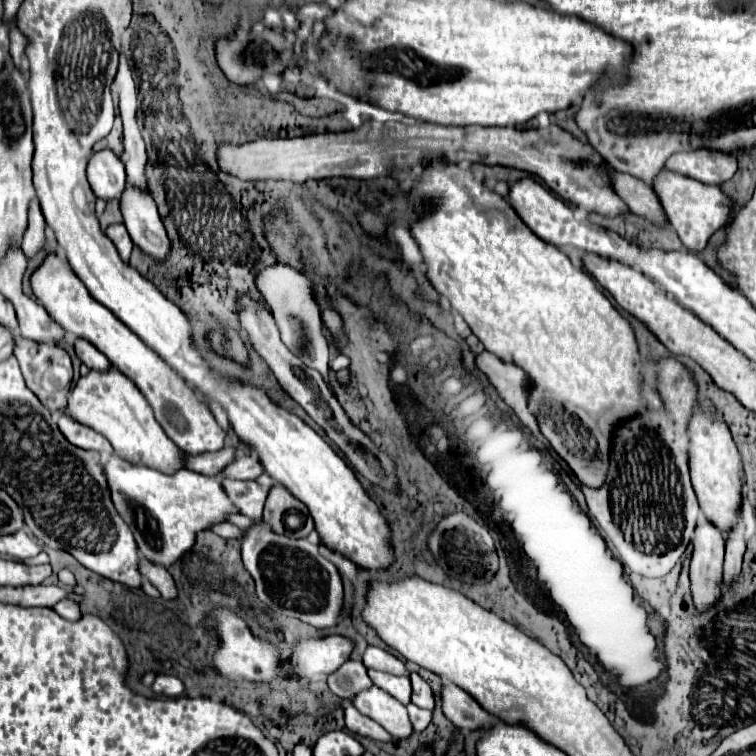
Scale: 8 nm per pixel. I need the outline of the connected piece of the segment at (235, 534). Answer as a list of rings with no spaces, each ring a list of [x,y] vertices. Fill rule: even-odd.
[[[227,522],[215,524],[215,526],[209,528],[209,530],[215,532],[217,536],[223,536],[223,538],[239,538],[239,536],[241,536],[241,530],[239,530],[237,526],[233,526],[233,524],[227,524]]]

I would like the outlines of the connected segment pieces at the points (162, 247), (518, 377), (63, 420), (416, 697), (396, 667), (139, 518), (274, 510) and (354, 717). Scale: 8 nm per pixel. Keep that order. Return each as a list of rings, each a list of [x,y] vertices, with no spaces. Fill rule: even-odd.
[[[127,186],[127,190],[123,192],[123,198],[121,198],[121,212],[123,212],[123,218],[125,218],[123,224],[127,226],[133,244],[139,246],[155,262],[169,260],[169,256],[171,256],[171,242],[167,238],[165,226],[161,222],[161,216],[157,212],[157,204],[153,202],[153,198],[151,196],[141,196],[141,192],[129,192],[129,186]]]
[[[483,352],[477,356],[477,366],[481,372],[487,374],[489,382],[497,388],[499,396],[515,410],[515,414],[521,418],[521,422],[533,432],[533,436],[539,440],[543,438],[535,414],[527,406],[527,396],[531,390],[531,380],[529,374],[513,364],[513,362],[503,362],[491,352]]]
[[[61,416],[59,422],[57,422],[61,434],[77,448],[83,448],[83,450],[93,450],[100,456],[101,454],[111,454],[113,452],[113,446],[109,444],[109,440],[105,440],[103,434],[99,432],[93,432],[93,428],[87,428],[87,426],[81,426],[73,420],[69,420],[69,416]]]
[[[411,672],[411,684],[413,684],[413,694],[411,694],[411,702],[419,708],[425,710],[433,710],[435,700],[433,700],[433,692],[429,688],[429,684],[415,672]]]
[[[367,646],[367,650],[363,652],[363,664],[367,668],[375,668],[381,672],[397,674],[397,676],[405,674],[405,664],[397,656],[393,656],[391,652],[383,648],[375,648],[375,646]]]
[[[123,458],[103,460],[103,474],[107,478],[115,510],[135,536],[147,544],[137,544],[139,554],[155,564],[169,566],[183,552],[193,546],[195,534],[209,528],[213,522],[223,522],[225,514],[233,512],[229,498],[215,478],[189,472],[185,468],[175,474],[163,474],[143,464],[131,464]]]
[[[275,484],[275,486],[269,490],[267,502],[265,502],[265,522],[267,522],[275,532],[285,534],[283,514],[289,512],[289,510],[297,510],[297,512],[309,516],[307,506],[305,506],[301,500],[297,500],[285,486]]]
[[[355,706],[345,708],[345,724],[351,732],[355,732],[359,736],[367,736],[367,738],[373,738],[373,740],[391,740],[391,734],[385,728],[381,728],[369,716],[361,714]]]

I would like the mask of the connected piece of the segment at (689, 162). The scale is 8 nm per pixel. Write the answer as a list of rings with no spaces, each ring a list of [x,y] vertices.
[[[697,150],[697,152],[679,152],[677,156],[671,156],[665,164],[675,174],[721,186],[723,182],[731,180],[738,170],[735,156],[723,156],[721,152],[709,152],[709,150]]]

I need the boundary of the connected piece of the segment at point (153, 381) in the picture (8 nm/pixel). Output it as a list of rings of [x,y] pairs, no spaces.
[[[49,254],[47,260],[31,276],[31,286],[39,304],[43,304],[43,308],[61,328],[75,334],[77,338],[89,340],[95,348],[99,348],[111,360],[111,364],[119,372],[123,372],[141,390],[141,394],[151,404],[155,418],[165,430],[165,434],[183,452],[201,454],[201,452],[215,452],[223,448],[225,432],[217,424],[211,410],[185,384],[185,380],[177,378],[177,372],[173,372],[173,368],[169,368],[169,364],[165,364],[161,356],[157,356],[157,352],[145,346],[137,338],[137,334],[133,334],[125,324],[121,324],[103,304],[91,298],[85,284],[75,276],[75,272],[69,268],[65,258]]]

